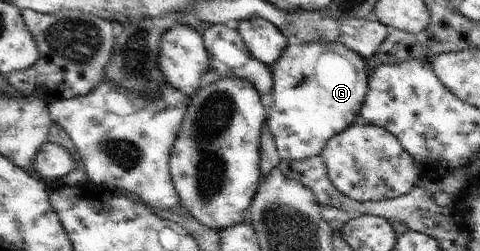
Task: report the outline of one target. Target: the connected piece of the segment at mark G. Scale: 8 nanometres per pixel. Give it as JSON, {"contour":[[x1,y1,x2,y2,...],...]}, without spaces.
{"contour":[[308,42,308,44,296,44,288,45,286,50,280,56,280,60,272,66,272,80,274,86,272,86,271,94,266,100,267,105,267,119,265,124,268,124,270,128,270,134,274,136,274,142,281,159,290,160,302,160,308,157,319,155,324,146,328,144,328,140,341,132,344,132,346,128,350,128,354,123,360,121,359,112,364,104,364,99,366,98,366,93,368,92,368,77,369,70,367,69,366,60,361,56,358,56,354,50,349,50,340,44,340,42]]}

